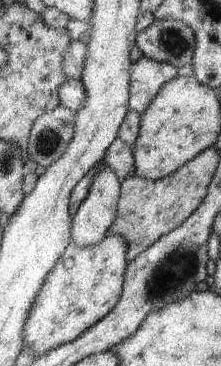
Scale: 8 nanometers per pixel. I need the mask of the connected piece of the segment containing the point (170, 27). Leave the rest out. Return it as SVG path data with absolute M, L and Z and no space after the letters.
M154 19L147 29L137 33L136 45L145 57L182 68L192 60L196 37L183 22Z

